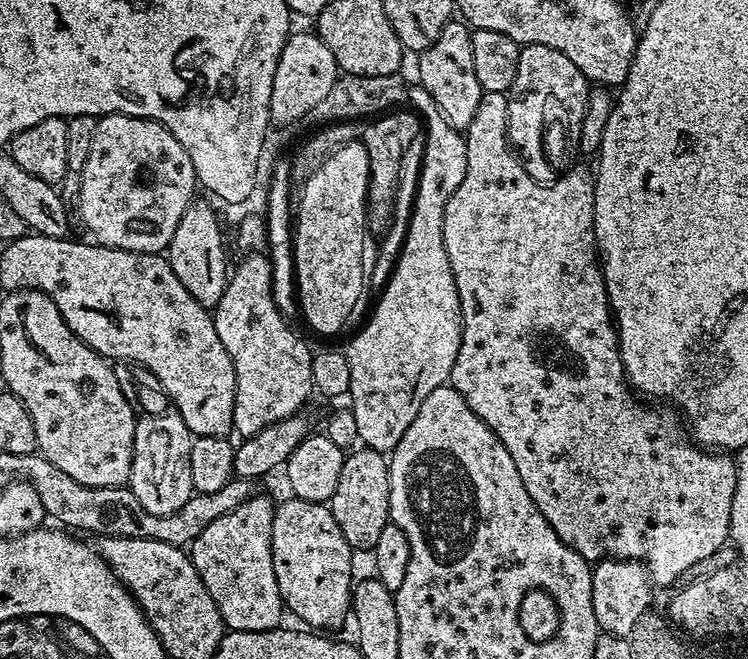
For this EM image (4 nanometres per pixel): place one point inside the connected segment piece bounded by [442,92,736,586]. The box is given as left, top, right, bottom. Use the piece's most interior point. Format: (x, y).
(539, 362)

